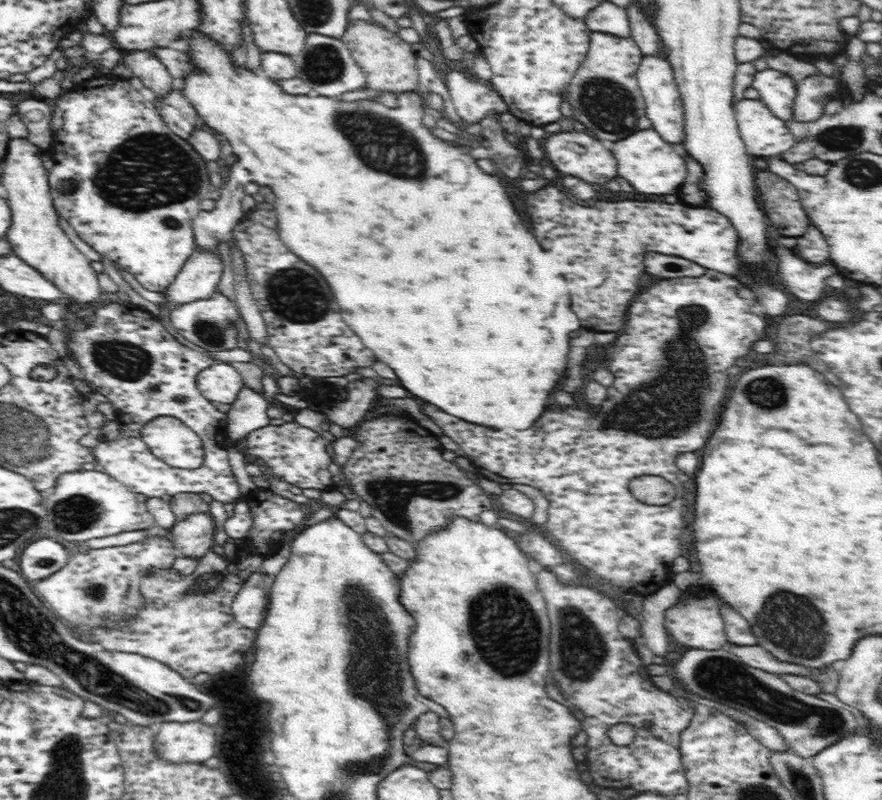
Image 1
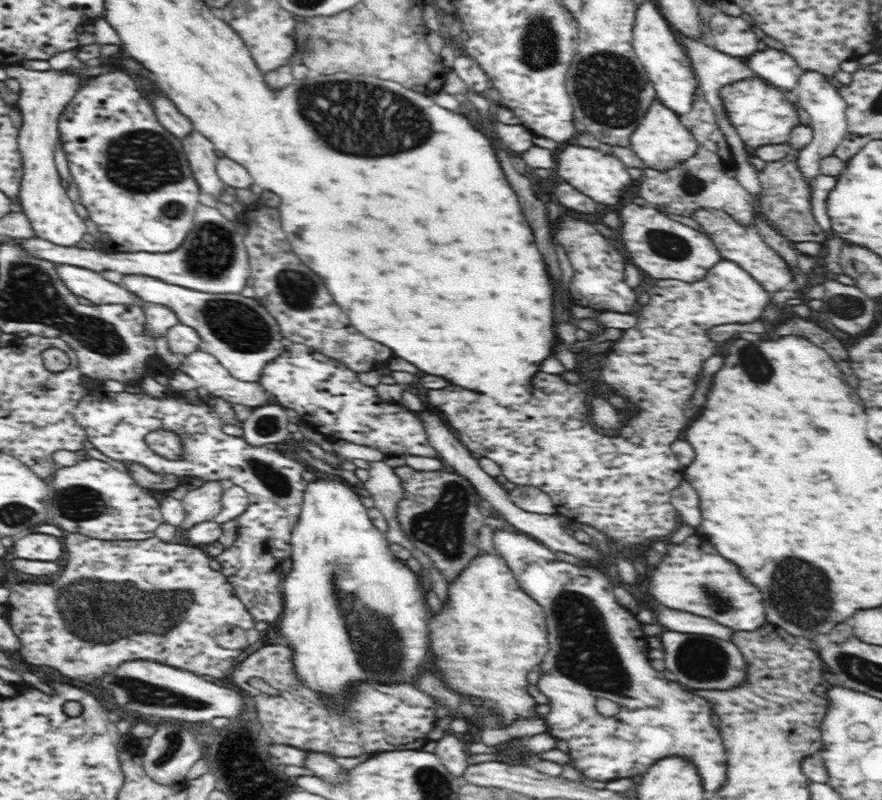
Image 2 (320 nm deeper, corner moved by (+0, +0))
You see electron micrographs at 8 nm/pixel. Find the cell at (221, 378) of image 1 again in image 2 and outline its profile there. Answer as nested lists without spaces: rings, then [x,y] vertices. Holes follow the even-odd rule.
[[[198,350],[181,357],[179,369],[193,378],[194,391],[197,388],[207,390],[214,396],[228,399],[230,404],[254,408],[264,405],[269,398],[259,382],[237,380],[208,352]]]

